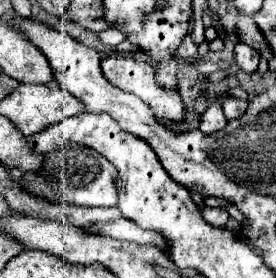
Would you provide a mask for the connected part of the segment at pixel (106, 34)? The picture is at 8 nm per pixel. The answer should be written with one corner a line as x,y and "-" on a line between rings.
116,28
104,30
104,32
100,32
98,36
100,36
100,40
106,38
106,44
108,44
108,46
118,46
120,42
124,42
124,34
120,34

